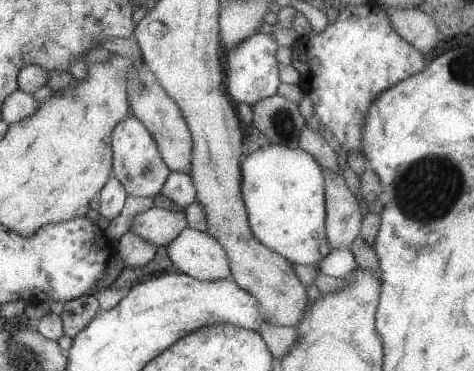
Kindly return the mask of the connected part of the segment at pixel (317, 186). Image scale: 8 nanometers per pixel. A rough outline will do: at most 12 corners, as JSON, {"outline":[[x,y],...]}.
{"outline":[[280,144],[250,152],[254,236],[293,264],[328,256],[323,168]]}

